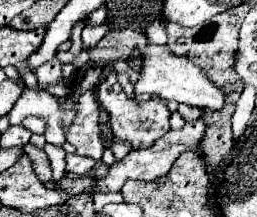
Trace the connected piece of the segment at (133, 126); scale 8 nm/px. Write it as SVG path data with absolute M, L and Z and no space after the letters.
M110 73L100 85L98 85L98 101L110 115L110 125L114 131L114 137L132 145L132 149L146 149L148 145L154 145L156 139L164 137L170 131L170 109L164 99L150 99L144 103L136 103L130 99L122 85L116 79L116 73Z

